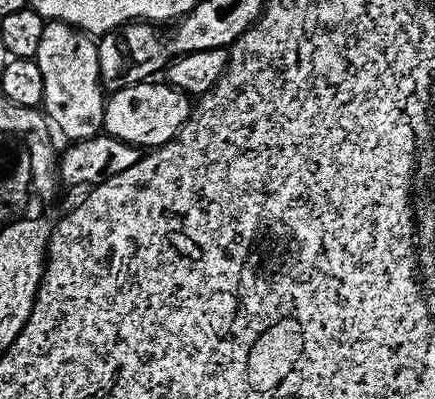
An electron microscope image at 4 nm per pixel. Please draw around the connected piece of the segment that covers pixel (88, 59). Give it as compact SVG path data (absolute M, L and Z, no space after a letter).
M46 20L35 60L43 77L43 112L52 128L70 142L98 136L103 129L106 94L99 75L97 41L66 21Z

